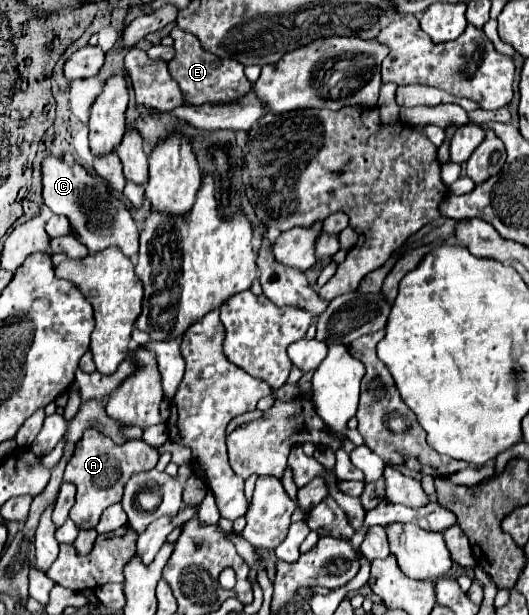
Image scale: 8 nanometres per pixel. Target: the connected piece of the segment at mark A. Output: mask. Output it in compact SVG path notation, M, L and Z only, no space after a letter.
M87 430L87 434L83 434L83 438L79 440L79 446L75 446L75 454L71 456L71 462L67 464L63 476L65 482L73 482L77 486L77 500L75 506L71 508L69 518L77 524L79 530L95 528L103 510L111 504L121 502L127 480L133 474L153 470L157 460L159 460L157 450L145 444L143 440L131 440L117 446L105 434L99 434L97 430Z

